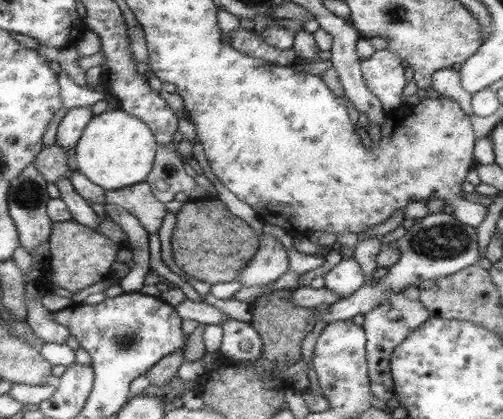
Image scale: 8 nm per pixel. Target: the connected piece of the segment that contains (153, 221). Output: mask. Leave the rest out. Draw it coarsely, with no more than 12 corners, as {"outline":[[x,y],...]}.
{"outline":[[147,183],[104,191],[105,204],[119,205],[147,233],[157,234],[164,203]]}

